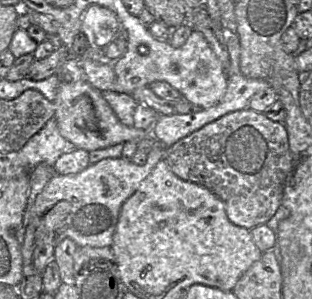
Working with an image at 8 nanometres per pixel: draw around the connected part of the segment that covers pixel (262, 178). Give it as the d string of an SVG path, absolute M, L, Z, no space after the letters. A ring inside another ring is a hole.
M247 107L230 112L165 148L164 160L176 176L204 186L220 198L233 224L251 230L266 224L281 205L293 154L283 122L272 121Z

